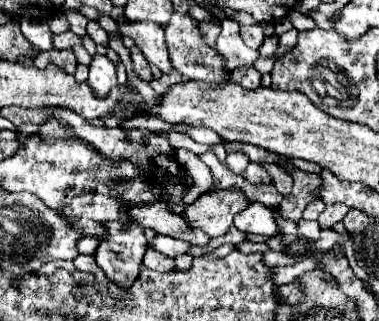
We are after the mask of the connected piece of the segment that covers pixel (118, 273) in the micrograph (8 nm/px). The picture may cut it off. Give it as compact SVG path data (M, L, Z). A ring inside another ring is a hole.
M121 221L105 223L107 235L99 241L95 261L107 279L121 289L127 289L139 275L147 239L137 225L123 225Z

